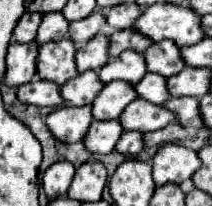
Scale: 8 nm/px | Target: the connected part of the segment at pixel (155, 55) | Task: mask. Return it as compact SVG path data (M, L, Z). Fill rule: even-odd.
M161 40L161 42L153 44L145 52L145 62L147 62L149 72L157 72L165 78L179 74L187 66L181 56L181 48L169 40Z

